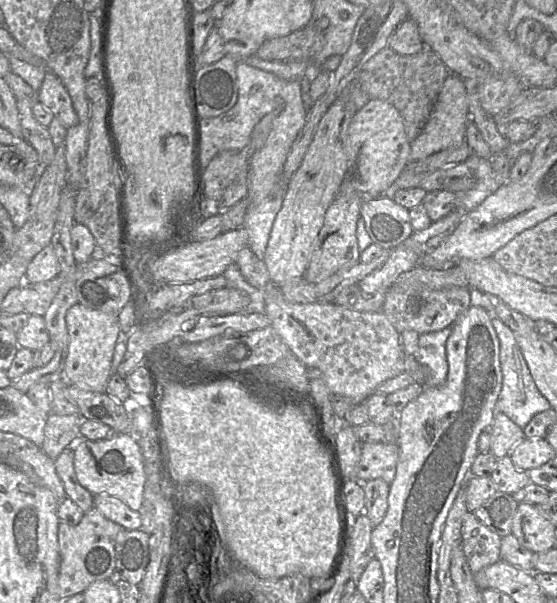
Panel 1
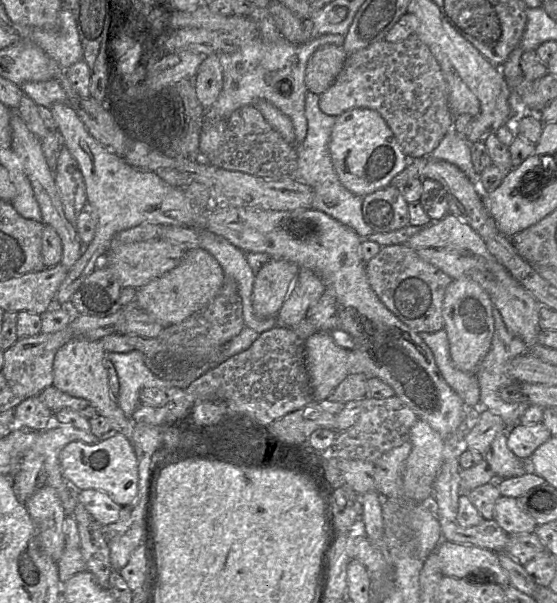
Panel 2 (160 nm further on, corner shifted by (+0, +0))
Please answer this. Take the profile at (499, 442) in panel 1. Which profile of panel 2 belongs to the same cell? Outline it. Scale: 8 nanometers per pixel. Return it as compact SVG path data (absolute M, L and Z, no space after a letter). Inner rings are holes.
M481 409L474 425L465 434L465 449L484 454L499 433L504 433L502 418L489 410Z

